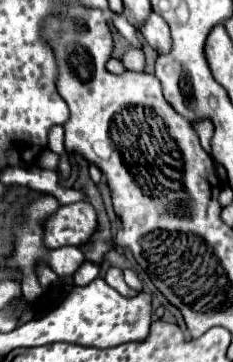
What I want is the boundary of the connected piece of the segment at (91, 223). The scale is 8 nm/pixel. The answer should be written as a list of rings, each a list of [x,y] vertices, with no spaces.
[[[89,200],[61,206],[45,222],[45,244],[49,248],[83,246],[97,230],[97,212]]]

